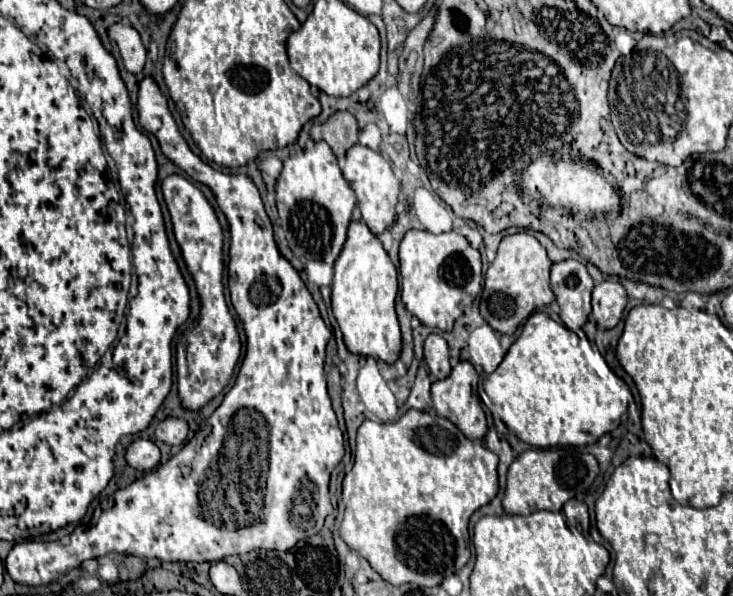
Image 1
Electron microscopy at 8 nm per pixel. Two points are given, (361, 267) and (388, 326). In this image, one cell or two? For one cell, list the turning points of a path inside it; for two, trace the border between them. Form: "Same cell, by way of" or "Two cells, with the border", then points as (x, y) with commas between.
Same cell, by way of (361, 301), (383, 320), (391, 323)

